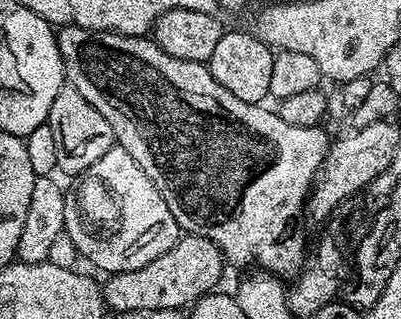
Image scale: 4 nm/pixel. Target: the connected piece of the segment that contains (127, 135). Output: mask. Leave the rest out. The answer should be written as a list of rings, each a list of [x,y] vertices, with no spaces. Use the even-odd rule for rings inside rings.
[[[63,27],[57,32],[58,48],[62,54],[62,65],[66,68],[66,79],[69,86],[75,87],[84,96],[84,101],[112,125],[115,144],[123,147],[128,153],[132,153],[132,161],[148,173],[148,177],[160,189],[164,201],[168,201],[168,209],[172,209],[172,217],[176,217],[179,228],[187,235],[199,235],[208,237],[217,247],[222,250],[223,256],[234,263],[258,263],[261,270],[279,277],[297,276],[302,270],[303,264],[308,258],[308,245],[298,235],[286,235],[294,218],[307,206],[312,195],[312,188],[319,178],[322,163],[326,156],[331,154],[332,139],[326,136],[325,126],[319,125],[301,128],[300,125],[290,125],[281,119],[277,110],[266,108],[266,105],[240,101],[240,97],[228,93],[220,81],[212,77],[209,66],[206,63],[196,61],[184,61],[180,57],[172,57],[172,53],[164,53],[160,45],[153,38],[140,35],[122,35],[119,31],[89,31],[83,27]]]

